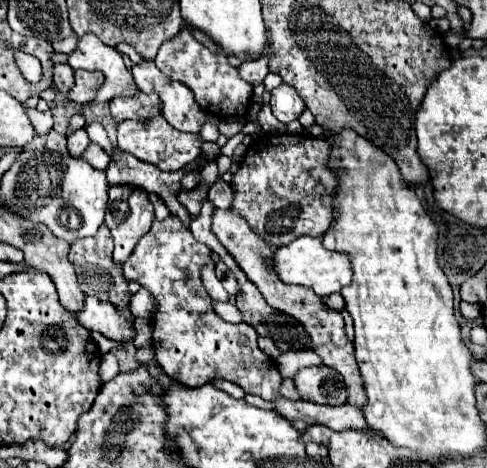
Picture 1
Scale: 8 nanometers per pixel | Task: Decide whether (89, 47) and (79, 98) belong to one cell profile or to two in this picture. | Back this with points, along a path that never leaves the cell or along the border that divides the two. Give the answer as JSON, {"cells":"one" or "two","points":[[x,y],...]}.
{"cells":"two","points":[[73,70],[98,71],[104,74],[105,80],[97,93],[95,103]]}

